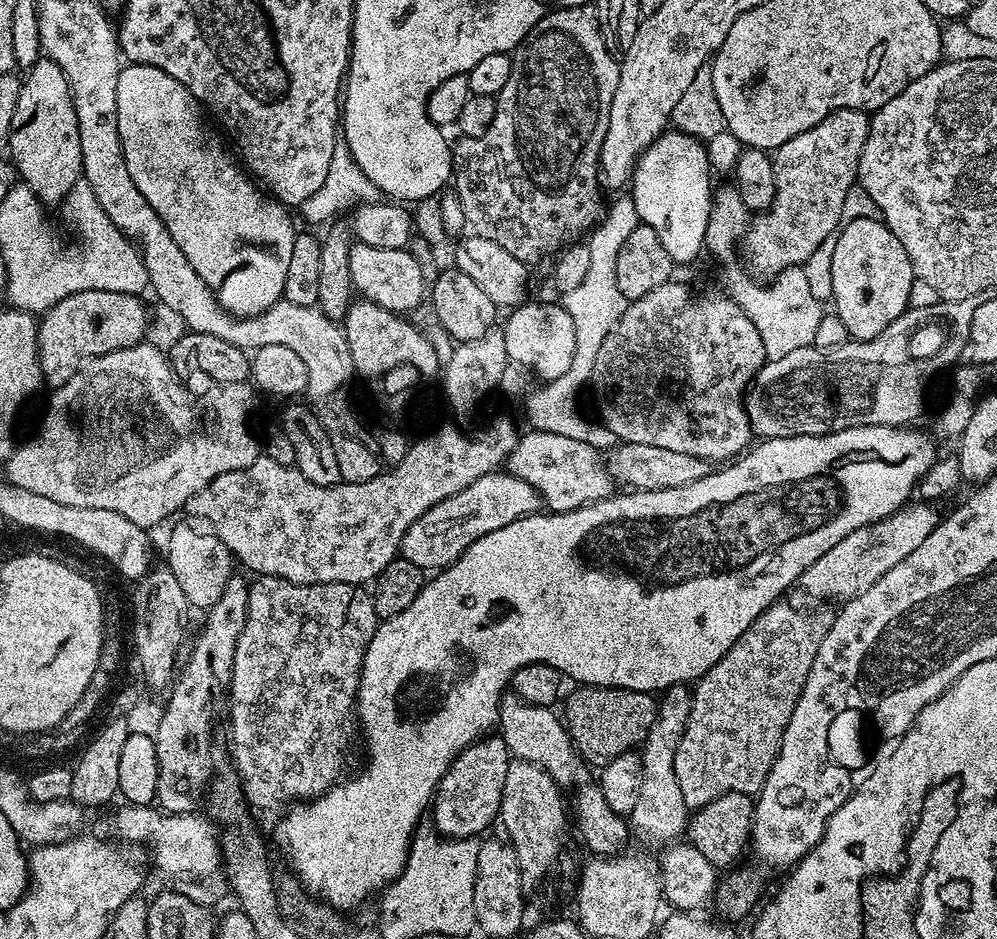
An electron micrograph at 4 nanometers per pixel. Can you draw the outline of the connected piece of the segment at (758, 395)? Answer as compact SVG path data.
M971 296L961 300L940 300L938 304L924 306L922 309L909 307L908 311L904 312L894 322L890 322L890 326L886 326L886 330L882 330L882 334L878 334L869 340L849 339L847 343L838 345L837 348L831 348L828 351L811 346L793 350L784 358L768 360L764 367L761 368L759 374L753 378L744 397L744 409L748 411L748 421L753 433L765 440L773 440L774 438L790 438L791 436L825 436L831 432L850 430L858 426L890 426L891 428L899 428L911 425L913 422L916 422L916 419L920 416L920 411L924 408L924 404L920 399L924 396L924 387L927 386L928 379L939 368L949 367L948 369L951 369L960 360L960 355L966 346L968 335L970 334L970 322L974 318L974 314L981 302L981 297Z

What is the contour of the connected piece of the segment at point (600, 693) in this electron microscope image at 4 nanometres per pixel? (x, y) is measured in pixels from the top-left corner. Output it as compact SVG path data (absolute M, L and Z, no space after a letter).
M593 684L573 689L563 701L562 716L576 751L589 765L603 766L643 745L656 718L658 700L653 693Z

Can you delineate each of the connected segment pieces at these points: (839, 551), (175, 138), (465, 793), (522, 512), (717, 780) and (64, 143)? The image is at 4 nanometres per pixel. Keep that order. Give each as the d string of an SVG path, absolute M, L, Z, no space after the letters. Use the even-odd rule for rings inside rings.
M909 502L894 514L846 534L838 546L830 546L830 550L826 550L818 562L809 566L806 573L809 598L847 602L859 592L874 586L874 582L878 582L886 570L891 570L902 562L902 558L914 554L914 550L918 550L918 546L922 546L922 542L926 542L926 538L930 538L932 531L939 526L941 513L936 513L932 508L935 507L928 502Z
M131 62L125 63L121 67L118 74L118 134L126 158L126 170L130 170L130 178L134 178L134 186L138 186L142 198L146 198L146 202L150 206L154 206L154 210L158 214L158 218L162 218L166 230L170 230L170 238L174 238L174 242L178 242L182 254L186 254L186 258L190 258L190 266L194 266L194 270L198 270L198 278L202 278L202 282L206 282L206 286L212 291L221 307L232 318L257 316L270 306L277 304L284 295L286 269L290 262L290 253L294 251L294 238L298 234L298 228L292 225L292 216L288 213L291 211L279 200L269 195L267 191L261 190L257 181L237 163L233 153L231 151L228 153L224 149L223 142L208 129L204 116L206 117L206 112L200 101L194 98L194 94L190 94L190 90L186 86L182 86L182 82L178 82L178 78L170 78L170 74L166 74L166 70L158 70L158 66L146 66Z
M499 734L485 735L461 750L441 778L430 805L435 831L449 838L476 838L481 835L479 832L497 823L509 763L508 747Z
M497 470L478 478L478 482L470 482L466 490L458 490L458 494L450 494L437 504L429 503L424 513L416 516L414 526L406 530L400 543L399 555L403 559L414 562L422 570L439 570L455 562L478 538L486 534L494 534L494 530L502 530L502 526L510 526L510 522L521 520L523 516L534 516L541 511L542 501L539 492L530 486L530 482L522 482L522 478L508 475L507 471Z
M777 602L768 607L740 635L738 642L730 646L728 653L705 676L695 681L689 720L674 754L674 774L690 810L701 808L727 792L758 793L774 766L786 722L790 722L790 714L794 714L794 706L798 706L798 698L806 686L806 674L810 674L810 666L814 666L814 654L818 654L818 646L829 625L827 619L807 616L784 603Z
M40 58L29 70L28 77L23 77L6 152L19 179L34 190L45 206L59 205L77 180L81 179L84 167L82 142L78 138L78 114L74 114L70 86L58 62Z

